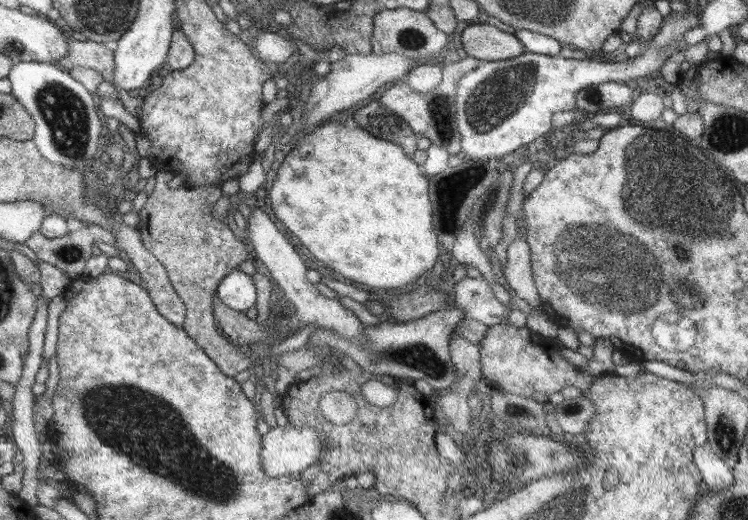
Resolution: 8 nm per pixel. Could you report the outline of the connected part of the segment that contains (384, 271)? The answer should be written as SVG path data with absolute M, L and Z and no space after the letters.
M328 120L321 127L305 134L302 139L295 143L293 148L286 148L285 158L275 171L274 183L268 191L270 206L276 218L287 228L287 233L291 236L291 239L302 243L301 246L305 250L309 250L313 258L317 258L319 262L323 262L325 266L329 266L331 270L349 280L383 290L399 288L409 284L409 282L418 283L418 281L421 281L421 274L427 272L429 268L433 268L433 260L437 258L437 252L439 252L435 232L431 232L433 224L431 224L431 206L429 206L429 198L427 198L427 178L419 172L417 163L411 162L409 156L404 153L404 149L397 146L396 143L379 139L375 135L369 134L368 131L361 130L359 126L349 130L341 124L335 124L335 122L329 124L329 122L332 121Z

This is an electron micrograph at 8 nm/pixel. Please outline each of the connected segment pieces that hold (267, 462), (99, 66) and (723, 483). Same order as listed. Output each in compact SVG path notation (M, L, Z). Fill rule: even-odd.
M308 424L294 427L275 425L263 437L260 452L264 474L277 478L284 474L298 476L305 468L315 464L319 452L324 450L319 442L321 433Z
M71 37L66 39L68 53L54 62L64 70L71 70L76 66L90 68L102 76L102 80L113 85L114 62L112 51L104 47L103 43L91 40L77 41Z
M709 445L693 448L693 462L702 476L703 488L717 492L731 486L732 470L709 448Z

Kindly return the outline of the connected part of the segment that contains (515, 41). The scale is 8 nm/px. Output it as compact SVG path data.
M494 23L470 24L460 35L462 49L467 57L479 62L495 62L519 57L524 53L524 45L516 35L497 29Z

